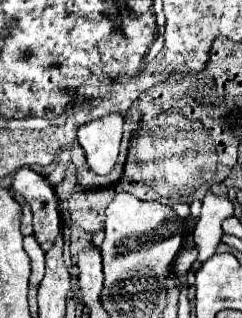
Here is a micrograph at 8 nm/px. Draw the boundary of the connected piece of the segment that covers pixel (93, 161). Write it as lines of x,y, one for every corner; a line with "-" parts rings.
107,114
79,128
79,144
85,150
87,164
97,174
109,174
117,162
121,144
121,114

